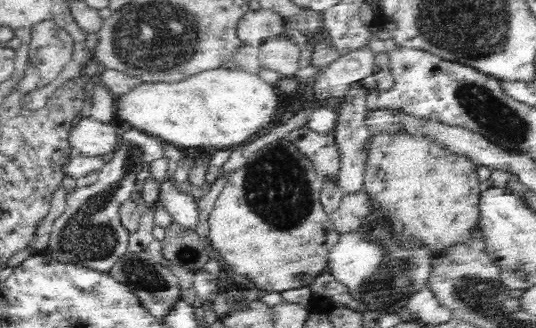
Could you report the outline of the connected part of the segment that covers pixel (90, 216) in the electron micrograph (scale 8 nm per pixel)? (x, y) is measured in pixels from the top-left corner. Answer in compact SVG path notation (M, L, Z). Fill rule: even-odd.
M119 123L119 139L113 152L114 156L104 164L95 184L68 190L66 209L53 222L46 250L60 262L108 273L129 252L131 233L122 225L120 208L137 192L136 183L143 166L162 158L163 152L159 139L127 123Z

